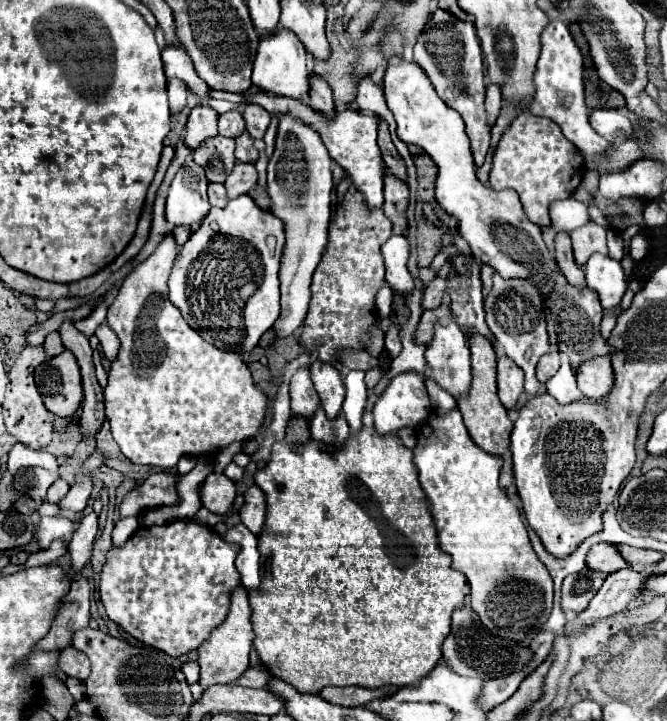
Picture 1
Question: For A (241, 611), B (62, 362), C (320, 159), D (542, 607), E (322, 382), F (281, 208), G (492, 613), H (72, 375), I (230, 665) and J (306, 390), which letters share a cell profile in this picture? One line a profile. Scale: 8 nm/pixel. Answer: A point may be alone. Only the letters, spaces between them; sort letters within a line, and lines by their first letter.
A I
B H
C F
D G
E
J

